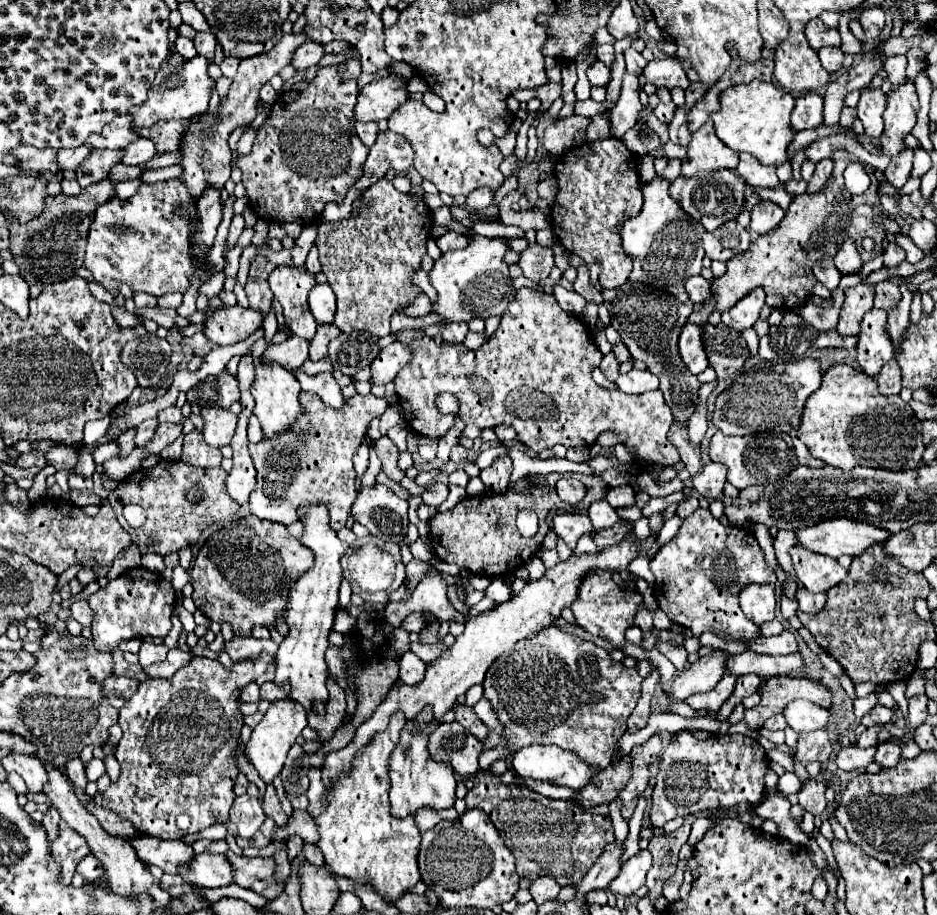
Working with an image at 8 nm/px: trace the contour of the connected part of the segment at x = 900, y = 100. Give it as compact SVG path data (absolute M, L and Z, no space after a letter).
M907 81L903 85L893 85L887 93L886 109L883 113L885 127L883 135L875 139L875 143L863 143L869 153L883 153L883 155L897 155L905 149L905 135L917 123L917 93L915 83Z

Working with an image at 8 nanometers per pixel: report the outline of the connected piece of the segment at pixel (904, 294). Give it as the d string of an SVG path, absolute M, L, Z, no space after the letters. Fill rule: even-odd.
M901 283L899 289L901 289L901 303L895 305L895 309L891 309L889 319L887 319L887 329L889 329L895 351L899 349L899 341L903 339L903 333L909 325L909 305L911 305L911 299L913 299L913 293L907 289L905 283Z

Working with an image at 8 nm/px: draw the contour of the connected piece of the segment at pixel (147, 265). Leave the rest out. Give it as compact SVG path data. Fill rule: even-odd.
M179 179L159 181L159 183L143 183L141 189L131 199L109 199L107 203L99 205L95 211L95 221L89 229L87 239L87 251L85 251L85 263L83 267L91 271L93 281L105 287L111 295L119 293L121 285L129 285L133 293L145 291L155 297L161 297L165 293L187 291L187 285L191 283L191 277L199 277L201 283L209 281L215 271L209 269L207 255L201 263L195 263L191 257L193 249L193 235L195 235L195 205L197 201L191 201L191 193L187 193L187 187Z

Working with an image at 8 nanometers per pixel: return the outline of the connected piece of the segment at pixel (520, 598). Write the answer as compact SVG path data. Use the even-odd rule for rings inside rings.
M619 543L613 545L611 549L601 549L599 553L591 555L585 553L581 557L569 557L567 561L555 565L553 569L547 569L545 575L537 581L529 581L521 593L517 593L511 601L497 605L495 609L483 611L477 617L471 617L465 623L465 631L455 639L455 643L449 647L449 651L445 651L441 657L437 657L435 661L431 661L427 665L425 671L425 679L419 685L403 685L401 681L397 681L387 697L383 699L383 703L375 709L375 713L357 729L355 739L339 751L333 751L327 755L325 763L323 763L323 781L325 785L329 785L339 773L347 771L351 767L351 757L369 743L369 739L377 733L383 731L389 723L389 717L401 709L405 713L407 719L413 719L427 703L433 705L433 713L435 719L439 721L455 703L455 699L463 693L467 693L467 689L471 685L483 683L485 673L489 669L489 665L507 649L511 649L517 641L539 633L541 629L549 627L553 623L553 619L559 617L563 607L571 607L571 603L575 601L575 593L579 587L579 579L583 577L583 573L587 573L589 569L609 569L613 573L619 573L623 569L627 569L627 565L639 555L639 549L633 543Z

